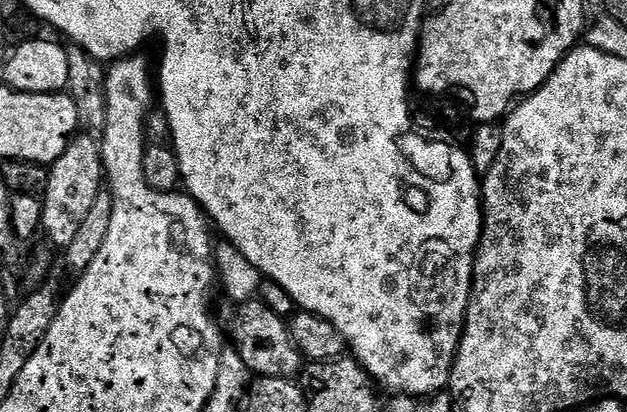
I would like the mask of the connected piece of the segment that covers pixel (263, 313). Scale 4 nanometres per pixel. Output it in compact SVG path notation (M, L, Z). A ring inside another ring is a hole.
M259 299L245 301L239 306L240 317L232 321L232 337L235 348L239 349L249 374L261 377L299 378L306 365L306 358L292 338L289 322L279 317Z

